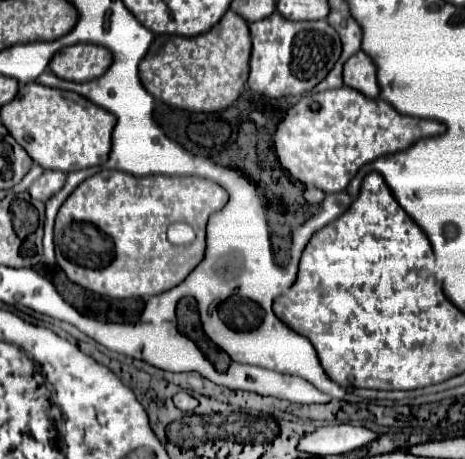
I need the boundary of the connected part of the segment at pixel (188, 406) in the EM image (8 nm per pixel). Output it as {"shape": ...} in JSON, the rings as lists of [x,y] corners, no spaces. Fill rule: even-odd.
{"shape":[[[181,391],[181,393],[177,393],[173,397],[173,403],[175,407],[179,407],[181,411],[185,411],[185,413],[191,413],[199,403],[197,403],[197,399],[195,397],[191,397],[191,394],[185,393],[185,391]]]}

